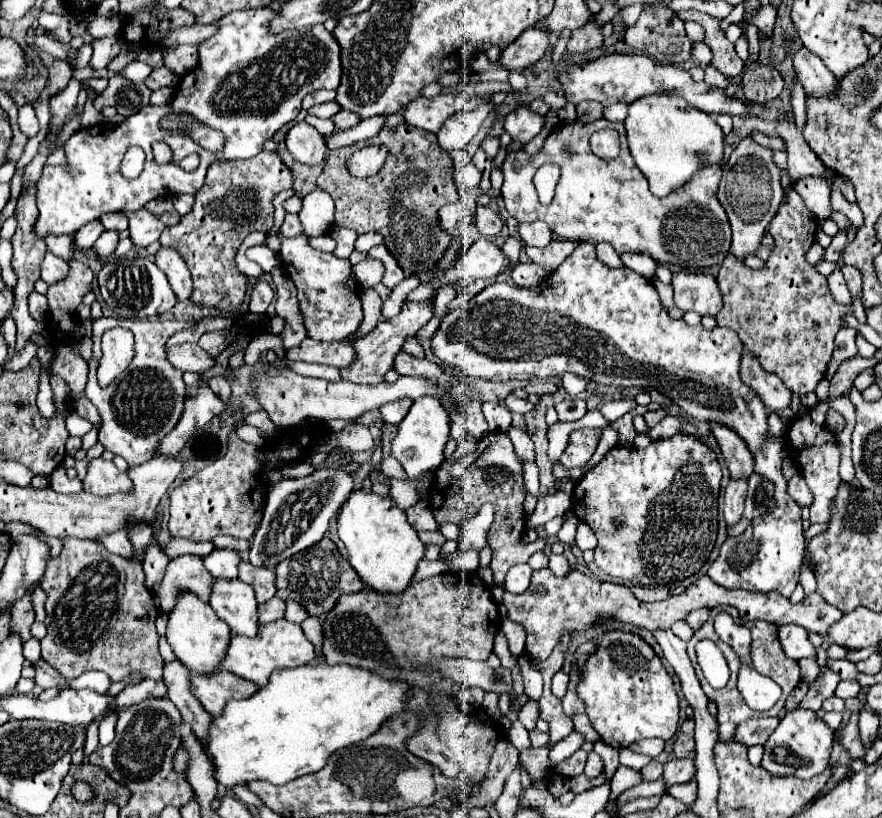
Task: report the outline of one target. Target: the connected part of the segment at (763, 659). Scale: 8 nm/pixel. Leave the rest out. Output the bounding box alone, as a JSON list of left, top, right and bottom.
[746,621,802,715]

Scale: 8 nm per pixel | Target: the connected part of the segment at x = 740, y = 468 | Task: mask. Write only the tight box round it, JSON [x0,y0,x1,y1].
[712,425,754,479]

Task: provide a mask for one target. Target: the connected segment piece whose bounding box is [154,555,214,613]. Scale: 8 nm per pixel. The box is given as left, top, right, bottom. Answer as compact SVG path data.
M180 555L170 561L166 569L166 577L154 595L154 603L162 613L170 613L174 603L178 601L178 595L182 595L182 591L190 591L198 595L204 603L208 603L210 583L214 583L214 579L204 569L202 557Z

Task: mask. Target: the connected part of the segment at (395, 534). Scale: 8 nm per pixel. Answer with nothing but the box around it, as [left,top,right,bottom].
[338,489,426,595]

